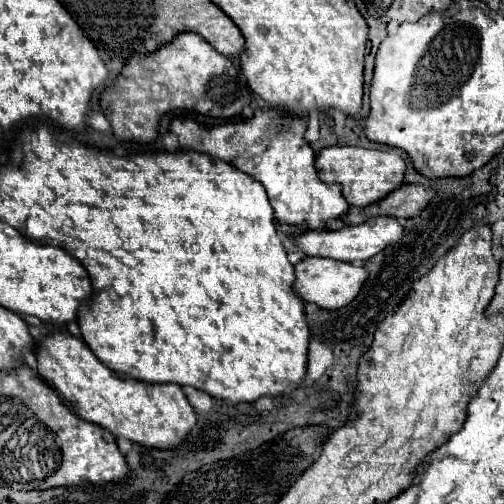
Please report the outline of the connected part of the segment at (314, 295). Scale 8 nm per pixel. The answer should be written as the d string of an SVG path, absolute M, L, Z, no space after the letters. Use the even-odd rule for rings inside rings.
M303 258L295 266L295 290L305 302L313 302L321 308L335 310L341 306L347 306L355 296L361 292L363 284L367 282L367 268L365 266L355 266L351 262L339 262L331 258Z

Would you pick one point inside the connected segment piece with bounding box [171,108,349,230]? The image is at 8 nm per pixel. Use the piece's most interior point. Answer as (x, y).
(269, 147)

